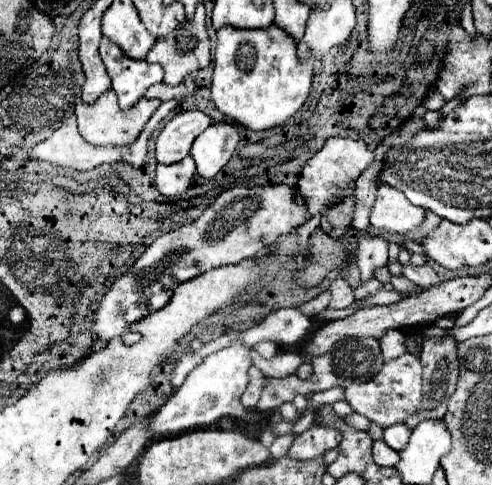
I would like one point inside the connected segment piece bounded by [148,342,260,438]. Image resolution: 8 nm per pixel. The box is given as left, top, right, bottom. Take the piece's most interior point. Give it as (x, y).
(213, 389)

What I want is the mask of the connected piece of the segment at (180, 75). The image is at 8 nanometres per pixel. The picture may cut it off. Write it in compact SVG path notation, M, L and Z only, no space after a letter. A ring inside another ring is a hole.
M198 4L194 18L186 20L180 28L176 28L176 32L172 32L172 36L166 36L164 40L156 40L156 44L148 52L146 60L150 64L160 64L164 68L164 72L166 72L164 84L166 86L176 86L188 74L208 68L210 66L210 38L208 38L208 32L206 32L206 12L204 12L204 6Z

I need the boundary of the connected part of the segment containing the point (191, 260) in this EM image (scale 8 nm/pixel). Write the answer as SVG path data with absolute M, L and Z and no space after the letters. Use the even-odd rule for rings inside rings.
M274 184L274 186L266 186L266 188L230 188L230 190L222 192L196 222L160 236L156 242L152 242L148 246L148 250L134 262L134 266L124 276L114 280L114 284L102 298L100 308L96 312L96 324L92 328L94 340L106 344L108 340L112 340L116 336L124 336L126 344L134 344L138 340L138 334L128 332L128 324L132 324L132 322L156 312L156 308L164 306L180 282L192 280L192 278L200 276L202 272L212 270L214 266L238 264L244 258L256 256L268 244L272 244L280 234L288 234L292 228L304 224L308 220L308 210L304 206L296 204L298 196L300 196L298 190L290 190L284 184Z

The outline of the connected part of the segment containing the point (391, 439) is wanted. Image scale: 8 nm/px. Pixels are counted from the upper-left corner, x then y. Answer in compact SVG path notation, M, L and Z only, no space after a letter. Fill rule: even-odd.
M394 424L392 428L384 430L384 442L394 450L402 450L408 444L410 434L412 430L406 424Z

